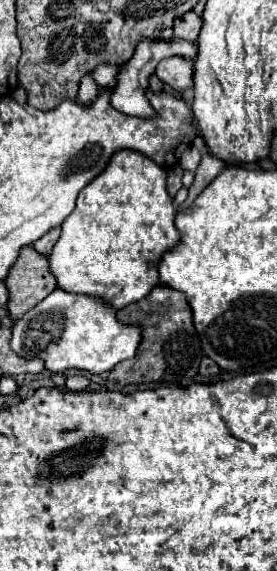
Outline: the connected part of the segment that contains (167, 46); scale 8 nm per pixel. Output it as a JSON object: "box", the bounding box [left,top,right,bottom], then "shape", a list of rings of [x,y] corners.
{"box":[112,37,196,117],"shape":[[[172,37],[170,41],[164,41],[164,39],[144,39],[138,43],[136,51],[134,51],[134,57],[122,67],[122,73],[118,73],[118,81],[116,81],[116,87],[112,91],[112,105],[126,113],[126,115],[134,115],[134,117],[152,117],[154,115],[154,109],[148,101],[148,97],[144,95],[146,87],[148,87],[148,77],[154,73],[158,61],[162,61],[164,57],[172,57],[172,55],[182,55],[182,57],[196,57],[196,47],[190,43],[190,41],[182,41],[178,37]]]}

